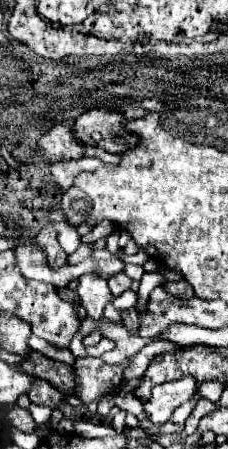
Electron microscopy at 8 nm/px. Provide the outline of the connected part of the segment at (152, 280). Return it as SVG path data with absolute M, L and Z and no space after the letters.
M144 273L144 277L140 279L140 289L138 289L138 301L136 301L136 311L138 315L146 315L146 309L148 309L148 297L150 297L150 291L158 285L162 285L166 279L162 273Z

